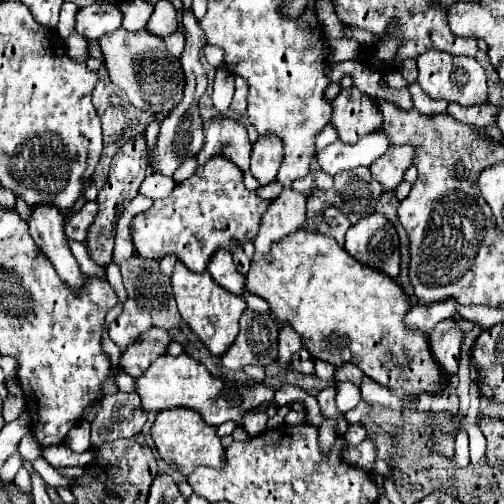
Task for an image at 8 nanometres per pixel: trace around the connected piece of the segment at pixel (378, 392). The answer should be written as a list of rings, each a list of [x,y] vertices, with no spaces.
[[[363,375],[363,383],[361,383],[361,395],[365,401],[373,403],[373,405],[383,405],[383,407],[389,407],[397,413],[403,413],[403,399],[393,395],[387,387],[381,387],[379,383],[371,381],[367,375]]]

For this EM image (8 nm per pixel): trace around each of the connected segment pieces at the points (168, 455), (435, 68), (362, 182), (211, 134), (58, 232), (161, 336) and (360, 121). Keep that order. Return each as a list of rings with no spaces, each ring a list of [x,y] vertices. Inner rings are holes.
[[[177,407],[177,409],[161,411],[151,427],[151,437],[153,437],[155,447],[159,449],[159,455],[163,457],[163,461],[177,467],[177,471],[181,475],[193,473],[193,469],[199,465],[209,465],[209,467],[225,465],[225,451],[219,441],[217,429],[213,425],[205,423],[203,417],[193,409]]]
[[[429,51],[417,57],[419,85],[431,99],[455,101],[459,105],[481,105],[487,103],[485,71],[473,57],[455,57],[445,51]]]
[[[369,167],[339,173],[331,189],[313,189],[307,195],[307,221],[321,215],[325,207],[337,207],[351,223],[357,223],[361,217],[373,213],[383,193],[383,185],[373,181]]]
[[[215,117],[205,123],[205,145],[197,155],[199,165],[217,153],[225,153],[225,157],[235,161],[241,171],[249,171],[251,141],[247,127],[239,119]]]
[[[33,205],[29,217],[29,231],[37,247],[49,257],[57,275],[67,281],[69,287],[77,289],[83,283],[81,269],[67,245],[65,237],[65,217],[53,205]]]
[[[153,327],[149,329],[149,333],[145,333],[145,337],[141,337],[137,345],[129,345],[125,355],[121,355],[119,365],[123,367],[125,373],[137,379],[157,357],[163,357],[167,353],[171,341],[173,337],[169,335],[167,329]]]
[[[357,87],[341,91],[333,101],[331,123],[339,131],[339,139],[345,143],[359,141],[365,133],[379,129],[383,113],[373,97],[361,95]]]

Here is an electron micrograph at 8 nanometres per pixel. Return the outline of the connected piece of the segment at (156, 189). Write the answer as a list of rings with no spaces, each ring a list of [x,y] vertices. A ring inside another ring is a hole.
[[[153,173],[153,175],[145,177],[139,193],[153,200],[163,199],[172,193],[175,185],[173,177],[165,177],[161,173]]]

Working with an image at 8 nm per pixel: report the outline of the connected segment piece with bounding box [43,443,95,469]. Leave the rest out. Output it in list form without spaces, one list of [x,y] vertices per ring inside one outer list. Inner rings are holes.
[[[63,443],[45,449],[43,457],[45,457],[45,459],[51,463],[51,467],[55,467],[55,469],[65,469],[65,467],[73,467],[73,465],[89,465],[89,463],[95,459],[95,455],[77,455],[77,453],[69,451]]]

